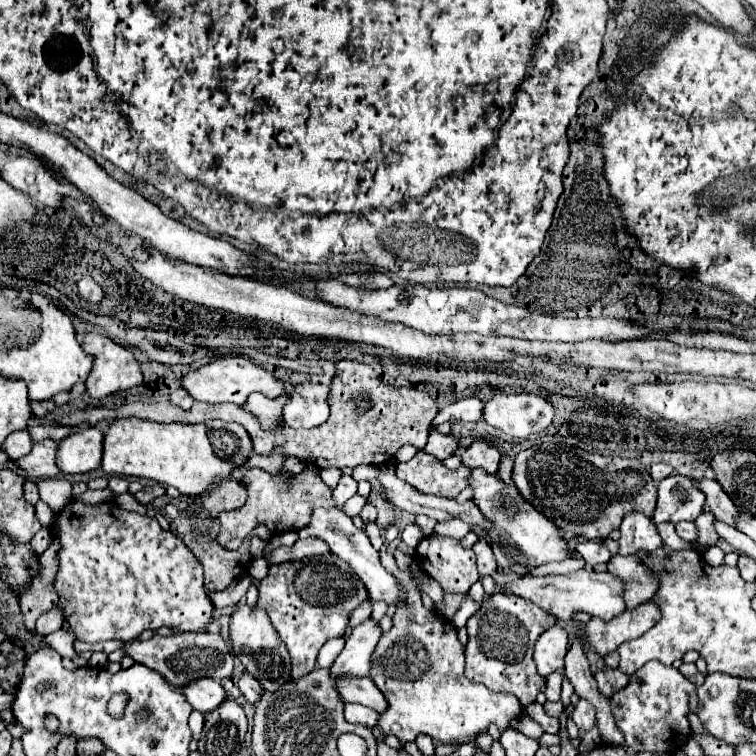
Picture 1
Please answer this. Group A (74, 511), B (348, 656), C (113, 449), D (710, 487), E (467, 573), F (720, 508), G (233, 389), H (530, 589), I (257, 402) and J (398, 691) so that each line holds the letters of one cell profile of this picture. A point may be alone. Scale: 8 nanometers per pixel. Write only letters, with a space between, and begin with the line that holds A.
A
B
C
D F
E
G
H
I
J

